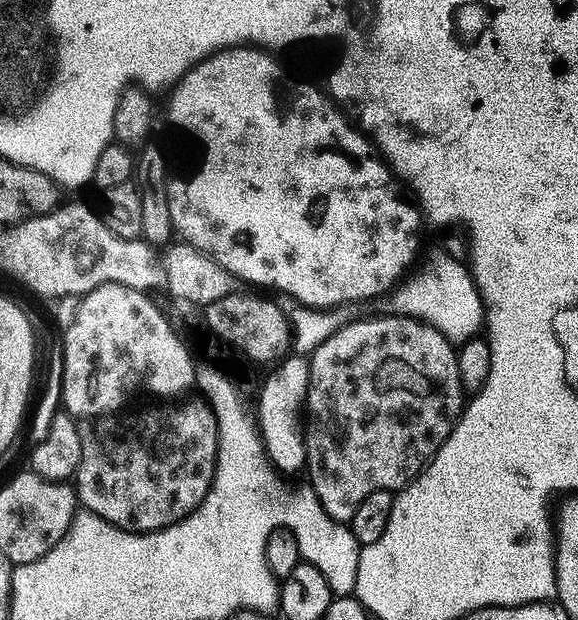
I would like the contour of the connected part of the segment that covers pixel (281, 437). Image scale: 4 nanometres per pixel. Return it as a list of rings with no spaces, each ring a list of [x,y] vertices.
[[[287,355],[272,369],[275,370],[264,379],[263,390],[259,393],[257,428],[263,438],[268,462],[283,473],[295,473],[298,469],[300,472],[307,463],[305,425],[301,420],[301,410],[307,400],[311,366],[306,356]]]

